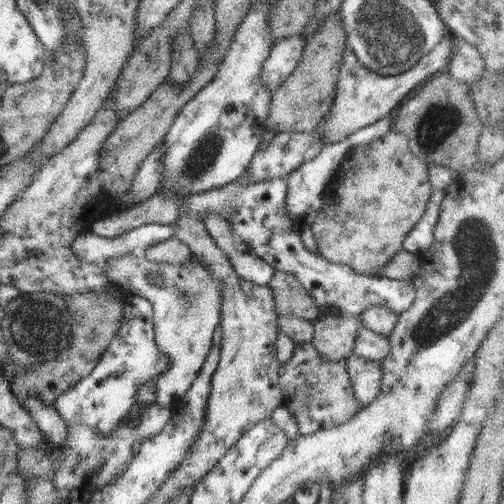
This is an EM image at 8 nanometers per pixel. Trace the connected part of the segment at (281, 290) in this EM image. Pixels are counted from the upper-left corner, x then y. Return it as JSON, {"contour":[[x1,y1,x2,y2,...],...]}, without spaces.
{"contour":[[278,272,267,284,274,293,275,309,278,314,293,314,313,322,322,316,314,299,302,289,298,278,287,272]]}

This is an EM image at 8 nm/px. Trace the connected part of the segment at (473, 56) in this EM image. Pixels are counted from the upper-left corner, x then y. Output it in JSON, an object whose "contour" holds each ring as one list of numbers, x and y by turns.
{"contour":[[457,38,452,46,452,58,446,72,469,87,476,84,486,74,485,63,478,50]]}

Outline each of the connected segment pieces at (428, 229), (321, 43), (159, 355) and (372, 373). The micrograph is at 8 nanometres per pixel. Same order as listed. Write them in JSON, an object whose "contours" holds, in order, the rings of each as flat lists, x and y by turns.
{"contours":[[[433,189,430,200,427,202,420,222,408,232,403,248,415,254,425,254,434,240,434,228,440,214,440,207,445,197,445,191]],[[340,10,328,14,318,31,307,40,300,63,288,79,272,93,268,114,261,122,264,132,313,132,329,113,336,97,336,84,344,52,350,49,346,31,342,27]],[[128,296,120,319,120,328,102,353,92,372,72,388,60,393,53,406,67,426,75,422,95,428,101,434,112,434,135,402,137,390,168,370,169,356,157,347,153,331,153,306,148,300]],[[352,352,347,357,347,373,350,375,354,396,360,410,380,394,383,375,381,363,369,361]]]}

